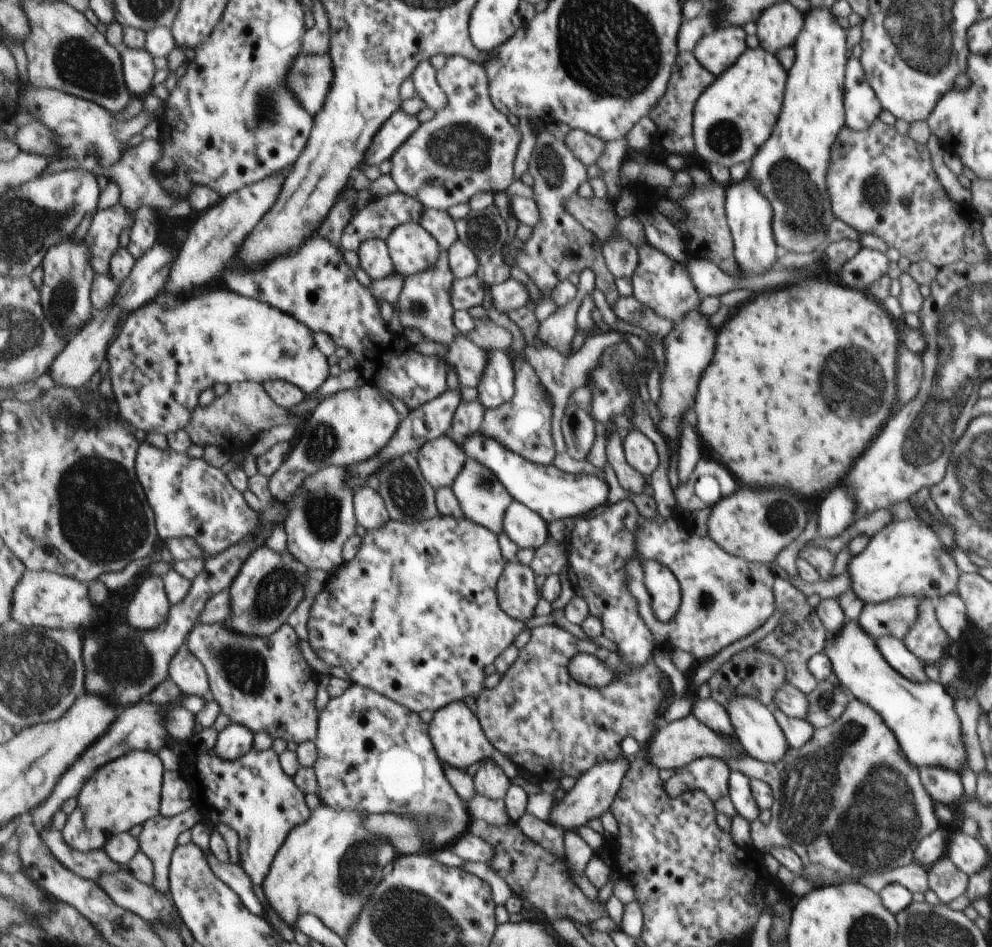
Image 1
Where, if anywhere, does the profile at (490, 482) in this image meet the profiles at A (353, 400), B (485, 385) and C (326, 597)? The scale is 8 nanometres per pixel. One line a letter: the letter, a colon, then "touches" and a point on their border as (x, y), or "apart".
A: apart
B: apart
C: touches (480, 524)

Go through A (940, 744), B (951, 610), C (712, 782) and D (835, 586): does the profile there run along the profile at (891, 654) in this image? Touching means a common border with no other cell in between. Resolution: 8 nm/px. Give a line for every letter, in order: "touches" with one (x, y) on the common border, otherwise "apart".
A: touches (892, 666)
B: apart
C: apart
D: apart

